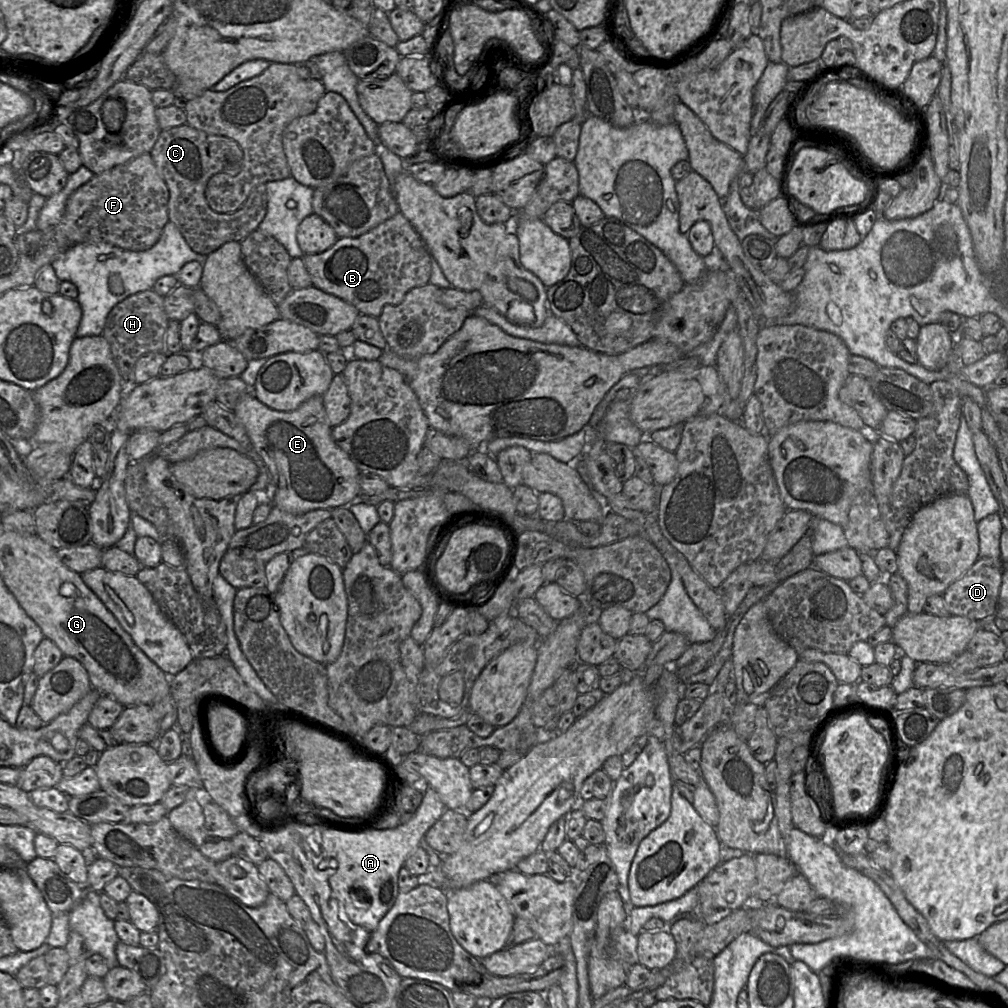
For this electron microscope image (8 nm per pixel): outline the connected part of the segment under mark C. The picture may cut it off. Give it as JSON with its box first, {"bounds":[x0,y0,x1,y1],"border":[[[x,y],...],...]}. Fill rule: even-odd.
{"bounds":[150,124,267,255],"border":[[[183,124],[162,130],[150,155],[169,191],[169,221],[177,226],[194,252],[208,255],[226,242],[241,242],[255,231],[264,219],[267,211],[265,184],[256,186],[241,207],[232,213],[217,213],[206,201],[204,191],[208,180],[214,174],[236,175],[241,171],[243,151],[235,140],[225,136],[210,135]]]}

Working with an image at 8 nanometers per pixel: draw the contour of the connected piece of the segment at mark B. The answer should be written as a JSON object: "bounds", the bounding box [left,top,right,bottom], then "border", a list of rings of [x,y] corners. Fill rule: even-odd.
{"bounds":[301,212,431,318],"border":[[[401,212],[358,237],[338,238],[335,244],[320,254],[305,254],[301,258],[314,287],[353,305],[360,314],[379,318],[387,305],[400,304],[407,293],[429,283],[431,255],[418,233]]]}

